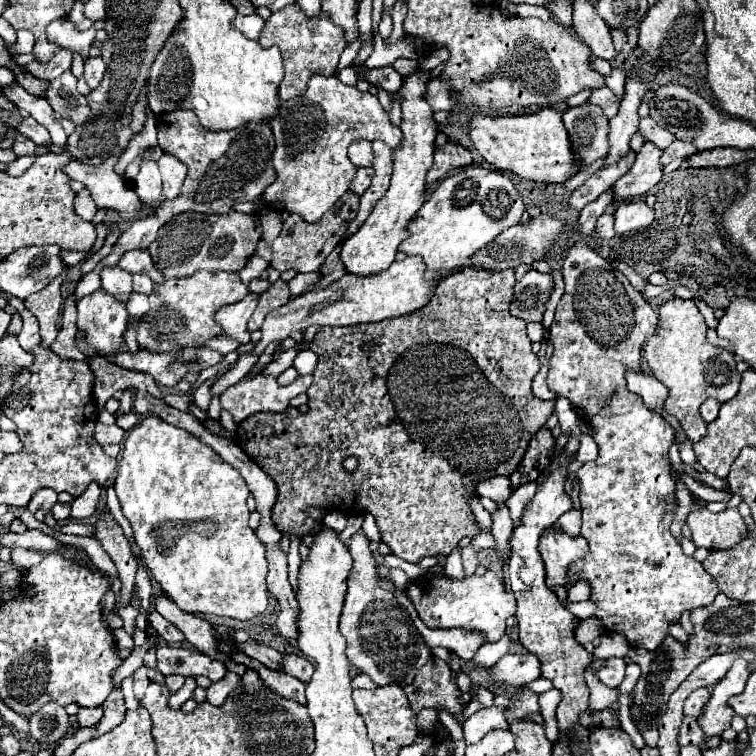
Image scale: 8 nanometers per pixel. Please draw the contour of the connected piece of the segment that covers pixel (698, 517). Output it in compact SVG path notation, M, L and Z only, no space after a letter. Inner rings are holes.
M692 505L692 513L688 517L688 527L694 533L692 541L696 547L704 547L708 551L714 549L730 549L748 535L748 527L738 513L738 509L726 509L722 513L710 513L708 509L696 509Z

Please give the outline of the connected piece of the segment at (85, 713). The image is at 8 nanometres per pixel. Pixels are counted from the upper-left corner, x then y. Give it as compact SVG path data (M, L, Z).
M82 707L78 711L78 723L80 723L80 727L94 727L100 719L102 719L102 707L94 707L94 709Z

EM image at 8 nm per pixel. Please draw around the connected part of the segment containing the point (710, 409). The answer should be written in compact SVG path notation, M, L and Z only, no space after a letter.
M708 399L702 403L700 407L700 415L706 423L712 423L716 417L718 417L718 409L720 409L720 403L716 399Z

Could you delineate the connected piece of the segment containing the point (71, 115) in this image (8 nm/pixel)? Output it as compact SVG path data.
M70 71L50 81L46 99L52 105L52 109L60 113L60 117L72 119L74 125L82 125L90 119L90 105L86 97L82 97L76 91L76 77Z

